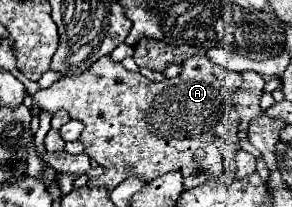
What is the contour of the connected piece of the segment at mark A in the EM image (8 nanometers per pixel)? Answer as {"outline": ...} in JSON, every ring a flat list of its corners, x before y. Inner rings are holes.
{"outline":[[102,56,82,76,60,78,50,88,38,90,34,94,34,104,38,104,40,110,48,110,52,114,64,108,70,114,70,118,80,120,84,124,84,130,80,134,84,152,100,166,104,166,104,174,90,178,88,186,104,186,108,190,114,190,120,182,124,182,130,176,138,176,144,178,144,182,150,182,160,174,172,170,182,174,184,190,202,186,208,180,220,180,222,184,226,180,226,184,230,184,236,172,234,158,240,150,240,116,233,104,233,95,242,84,242,76,238,72,232,74,234,76,228,76,226,68,220,68,206,56,192,56,184,60,184,64,180,64,180,74,176,78,168,78,154,84,142,74,126,70,120,62,114,62,110,56]]}

